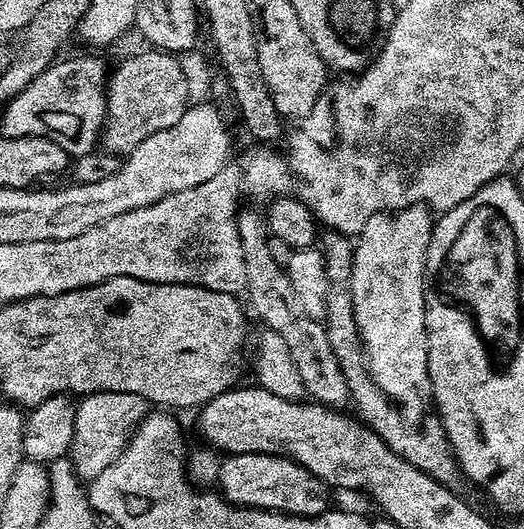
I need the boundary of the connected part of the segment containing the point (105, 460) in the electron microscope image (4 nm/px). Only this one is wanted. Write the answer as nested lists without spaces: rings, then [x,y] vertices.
[[[97,391],[94,395],[85,396],[76,407],[73,445],[69,453],[79,479],[93,481],[97,475],[104,473],[104,469],[108,469],[108,465],[115,463],[147,414],[146,399],[136,393]]]

